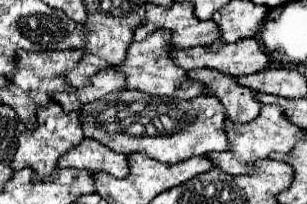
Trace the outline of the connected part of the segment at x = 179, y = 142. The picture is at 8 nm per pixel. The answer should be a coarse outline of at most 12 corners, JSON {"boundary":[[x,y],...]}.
{"boundary":[[126,89],[82,131],[164,163],[230,147],[222,103]]}

